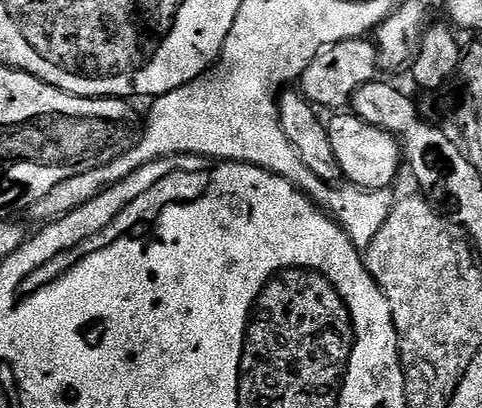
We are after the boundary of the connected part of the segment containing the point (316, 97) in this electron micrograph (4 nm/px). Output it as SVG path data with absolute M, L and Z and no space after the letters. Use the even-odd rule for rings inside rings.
M371 39L343 40L320 48L298 81L299 91L317 109L340 108L349 103L359 88L377 79L380 53Z

